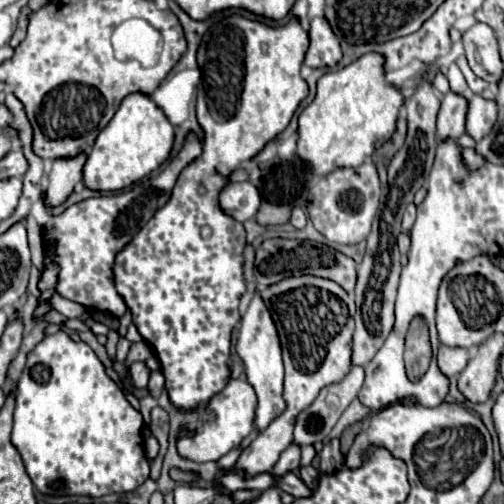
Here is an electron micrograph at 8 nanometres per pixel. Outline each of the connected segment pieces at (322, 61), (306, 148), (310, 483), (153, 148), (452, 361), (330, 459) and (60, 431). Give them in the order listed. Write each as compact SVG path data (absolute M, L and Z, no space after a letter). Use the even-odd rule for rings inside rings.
M314 17L308 35L310 47L304 61L308 67L334 67L342 59L340 43L326 17Z
M366 53L340 71L326 73L318 79L316 99L298 119L298 155L312 163L314 173L324 175L336 167L362 165L392 137L404 97L398 87L386 81L384 61L380 53Z
M311 465L299 468L300 478L311 489L317 487L320 473Z
M142 93L124 97L112 121L100 131L96 143L84 165L84 185L92 191L120 191L140 181L158 169L170 155L174 141L174 127L164 113L152 105L152 99ZM144 125L144 127L142 127Z
M440 345L438 349L438 367L446 377L458 375L468 363L468 351L466 349L454 349Z
M338 438L325 444L324 447L322 447L322 451L319 452L319 457L320 469L322 469L324 473L334 473L336 469L344 467L345 458L340 451L340 441Z
M64 331L48 335L28 355L18 379L12 443L20 451L28 477L44 495L90 495L126 493L140 487L150 475L150 461L144 455L142 415L128 403L122 389L106 375L102 361L82 341L70 339Z

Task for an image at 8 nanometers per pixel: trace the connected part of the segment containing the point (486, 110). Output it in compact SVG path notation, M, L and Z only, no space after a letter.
M468 95L470 105L468 105L468 117L466 117L466 131L480 141L482 137L486 137L494 123L496 123L496 101L488 101L480 95Z

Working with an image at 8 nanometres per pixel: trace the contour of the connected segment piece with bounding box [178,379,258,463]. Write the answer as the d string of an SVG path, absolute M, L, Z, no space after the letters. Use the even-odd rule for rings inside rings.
M230 379L228 385L224 387L224 391L220 391L216 397L212 397L212 401L208 403L208 409L200 411L204 431L194 433L194 435L182 433L182 437L178 439L180 455L188 457L192 461L198 461L198 463L220 459L222 455L226 455L228 451L238 447L242 443L242 439L248 437L250 431L254 429L256 405L258 405L258 397L256 397L256 391L252 389L252 385L246 379Z

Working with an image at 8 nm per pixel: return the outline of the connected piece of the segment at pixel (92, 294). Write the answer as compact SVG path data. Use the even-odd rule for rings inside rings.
M190 131L178 155L150 183L146 181L118 195L110 195L110 197L102 195L102 197L80 201L68 207L62 215L52 217L44 225L44 237L56 239L56 261L60 265L56 291L62 297L74 303L80 303L92 311L106 311L116 317L124 315L126 305L122 297L116 293L114 281L112 281L112 261L116 253L128 241L132 241L132 237L142 229L142 225L152 217L152 213L156 213L156 209L160 209L168 201L180 171L200 155L200 149L202 145L198 135Z

